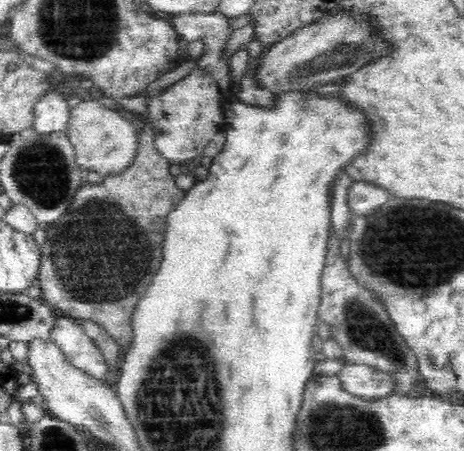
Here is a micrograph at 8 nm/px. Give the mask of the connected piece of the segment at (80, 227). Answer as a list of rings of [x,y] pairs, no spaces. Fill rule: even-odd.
[[[112,105],[112,107],[114,110],[118,111],[124,119],[132,124],[136,124],[136,127],[138,127],[140,136],[138,154],[132,161],[132,164],[122,174],[105,176],[100,183],[83,184],[83,186],[78,189],[78,192],[76,192],[75,199],[73,200],[70,211],[67,212],[66,216],[61,216],[60,221],[45,228],[47,237],[43,244],[43,248],[41,249],[41,265],[36,284],[40,285],[40,288],[42,289],[42,300],[48,302],[52,308],[60,308],[60,310],[63,310],[65,316],[70,316],[75,320],[80,318],[97,322],[97,324],[99,324],[116,341],[116,343],[121,347],[128,348],[133,340],[132,315],[135,306],[144,294],[146,294],[146,291],[148,290],[152,279],[156,276],[156,272],[158,272],[163,259],[163,242],[167,227],[167,216],[176,208],[176,205],[184,198],[187,191],[178,188],[178,185],[175,183],[175,177],[168,171],[168,168],[170,168],[168,160],[156,150],[153,135],[154,132],[151,130],[151,125],[147,119],[147,115],[137,115],[134,114],[134,112],[128,112],[128,110],[124,110],[118,105]]]

